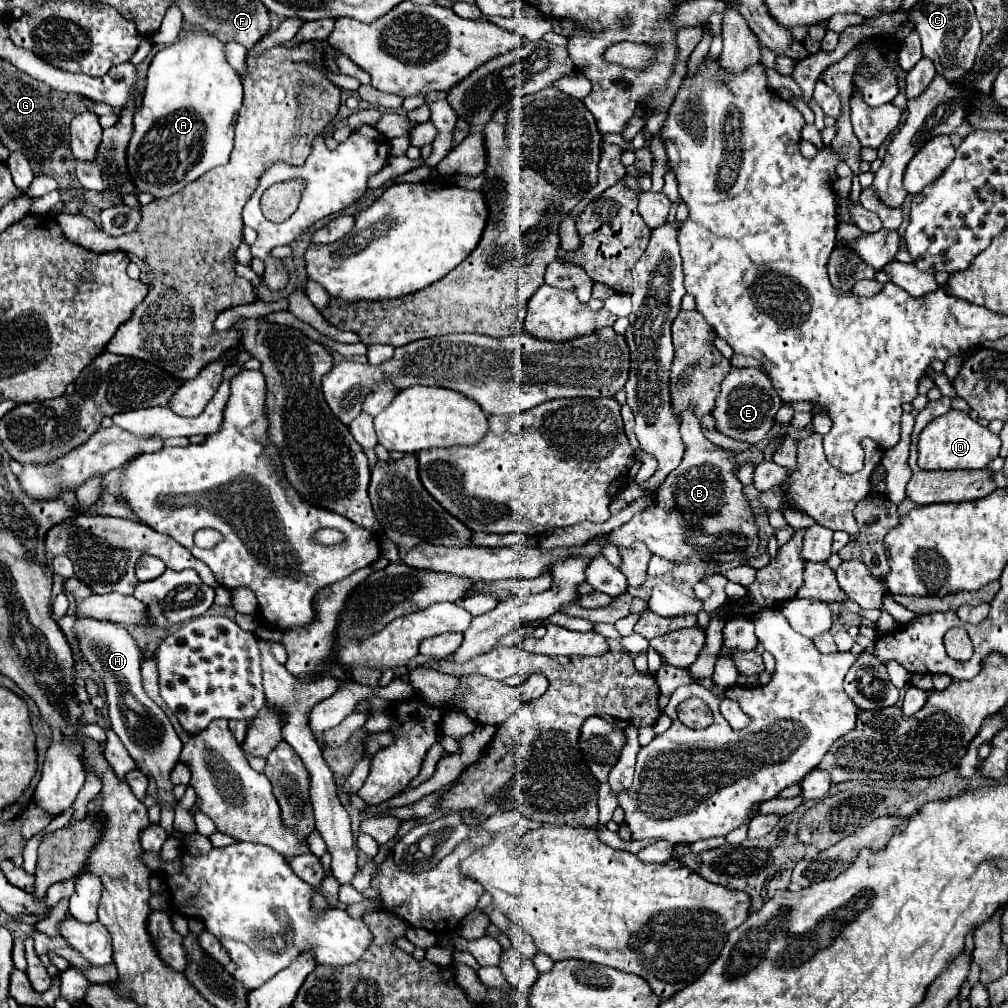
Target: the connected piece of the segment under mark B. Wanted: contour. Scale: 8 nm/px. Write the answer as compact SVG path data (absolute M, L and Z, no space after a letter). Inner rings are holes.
M690 410L684 412L684 418L680 422L680 434L686 446L684 458L680 466L672 470L666 482L658 488L656 502L646 510L638 512L630 522L608 532L604 540L616 546L618 550L628 548L634 542L644 542L652 554L666 558L670 562L688 562L690 558L696 558L696 556L702 556L706 560L718 560L718 562L744 562L758 556L758 544L760 544L758 524L756 524L756 516L752 512L750 500L744 494L744 484L736 478L736 466L738 466L736 454L720 446L714 446L708 438L704 438L700 424Z

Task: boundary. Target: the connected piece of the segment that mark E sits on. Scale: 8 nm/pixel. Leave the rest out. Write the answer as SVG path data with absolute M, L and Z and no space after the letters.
M732 368L730 374L722 382L722 392L716 400L716 410L712 412L712 416L716 418L716 422L718 422L716 428L722 434L726 434L734 440L758 444L766 436L766 432L772 428L774 414L778 412L780 406L782 406L782 400L762 370Z

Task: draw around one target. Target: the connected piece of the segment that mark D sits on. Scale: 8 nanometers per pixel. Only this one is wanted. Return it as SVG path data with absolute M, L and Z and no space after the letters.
M950 410L932 420L918 440L918 466L922 470L982 470L998 456L1000 438L986 426L980 426L966 412Z

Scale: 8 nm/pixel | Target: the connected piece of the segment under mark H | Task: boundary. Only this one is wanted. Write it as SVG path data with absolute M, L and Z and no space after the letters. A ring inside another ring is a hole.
M76 618L76 634L84 658L92 664L96 676L102 678L104 682L112 730L126 746L130 758L136 762L136 768L148 780L154 780L162 804L168 806L170 810L176 810L178 800L172 794L174 784L170 782L170 772L180 758L182 742L174 732L168 716L142 690L142 676L140 676L142 654L134 638L114 622L98 622L90 618Z

